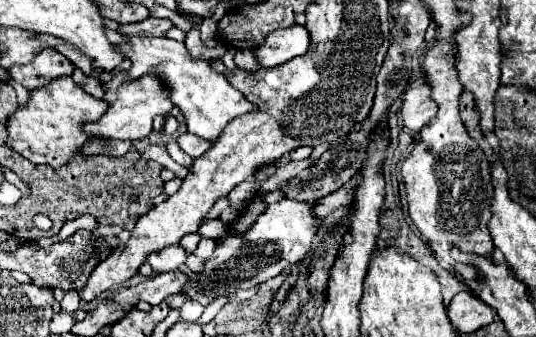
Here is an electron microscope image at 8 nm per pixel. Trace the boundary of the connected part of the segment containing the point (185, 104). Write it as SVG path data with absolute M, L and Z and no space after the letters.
M130 36L130 46L118 46L126 58L134 62L130 68L130 76L138 78L146 72L158 72L166 84L170 84L172 90L172 102L182 110L186 118L188 132L214 142L222 134L228 122L232 122L238 116L244 116L248 112L254 112L256 106L248 102L242 92L238 92L224 74L218 74L212 70L212 66L204 60L194 60L184 42L176 42L170 38L134 38Z

